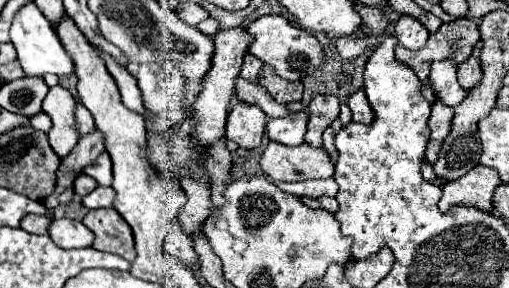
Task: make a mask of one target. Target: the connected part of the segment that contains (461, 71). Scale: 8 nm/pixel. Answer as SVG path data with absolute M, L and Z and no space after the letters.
M482 40L476 42L470 58L458 66L458 82L464 90L472 90L480 84L482 78L482 68L480 68L480 50L482 50Z

